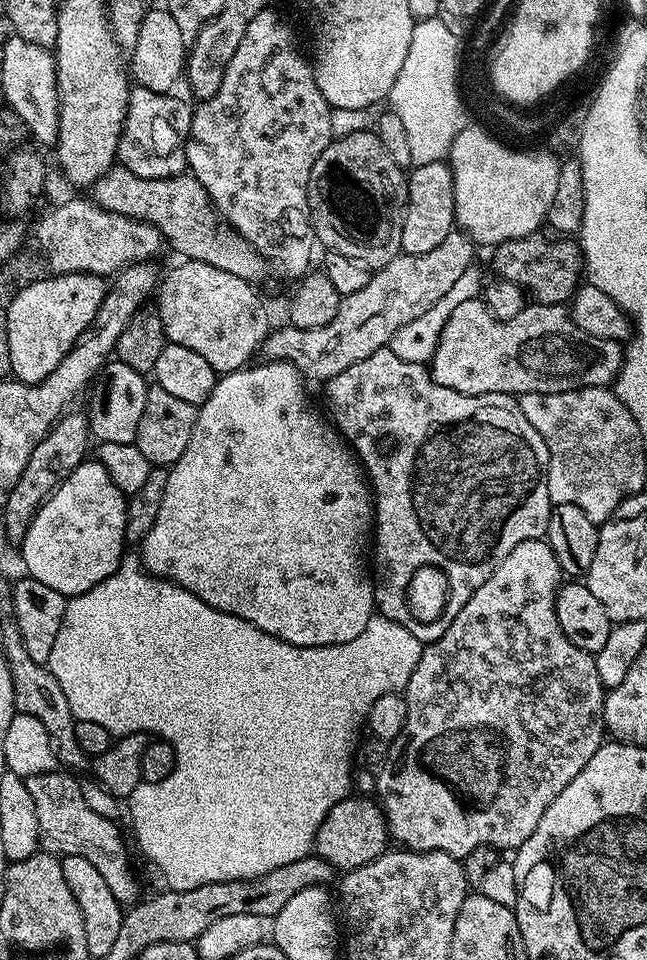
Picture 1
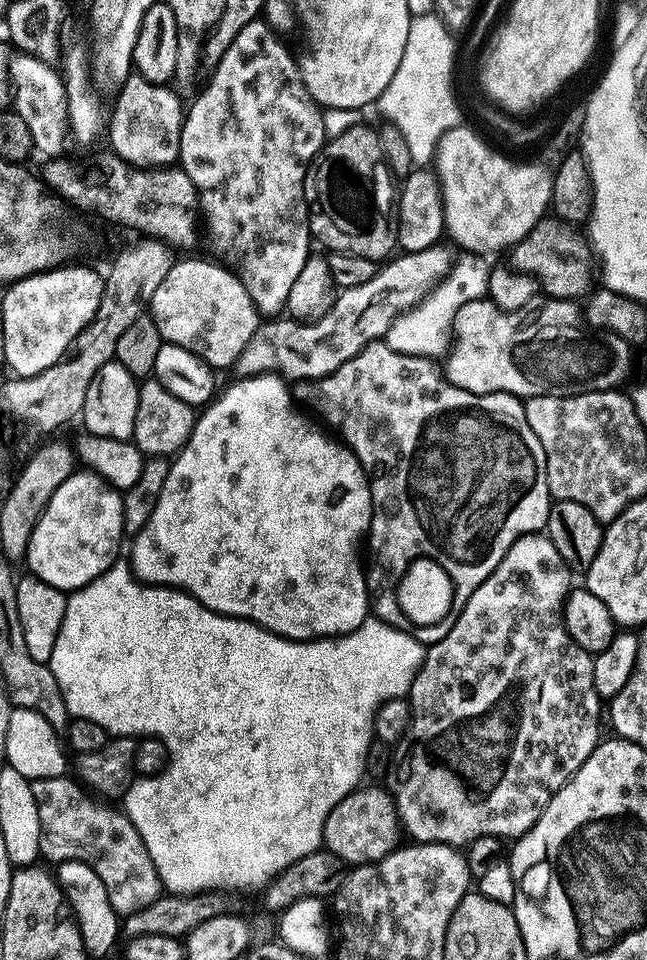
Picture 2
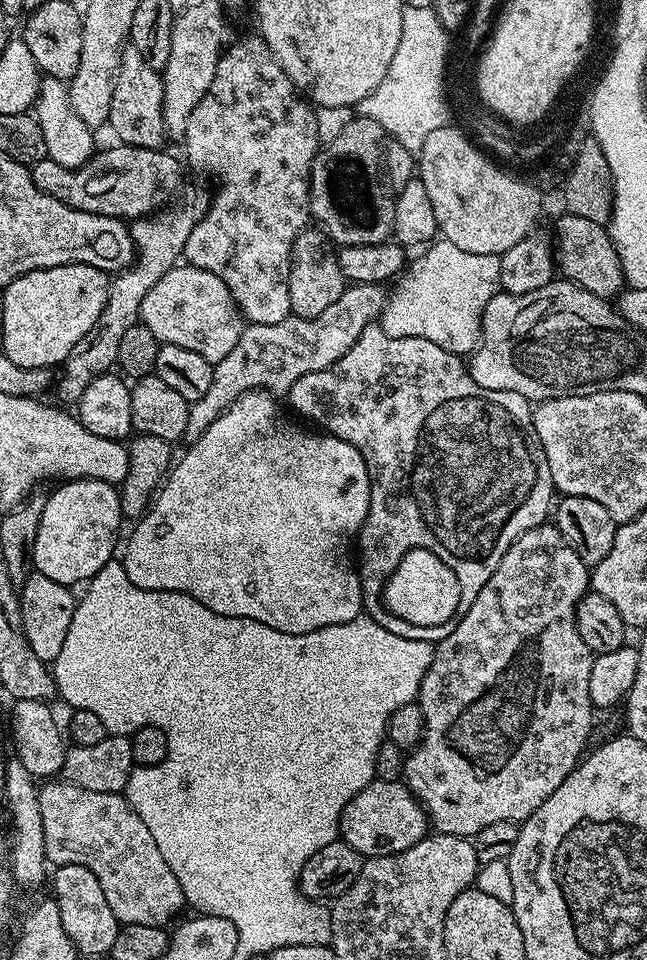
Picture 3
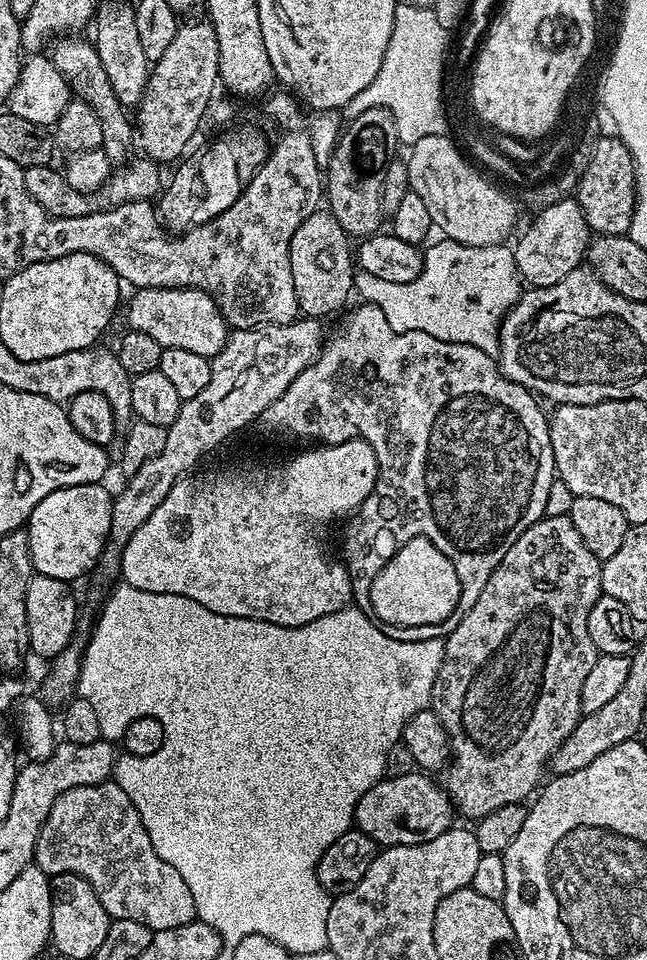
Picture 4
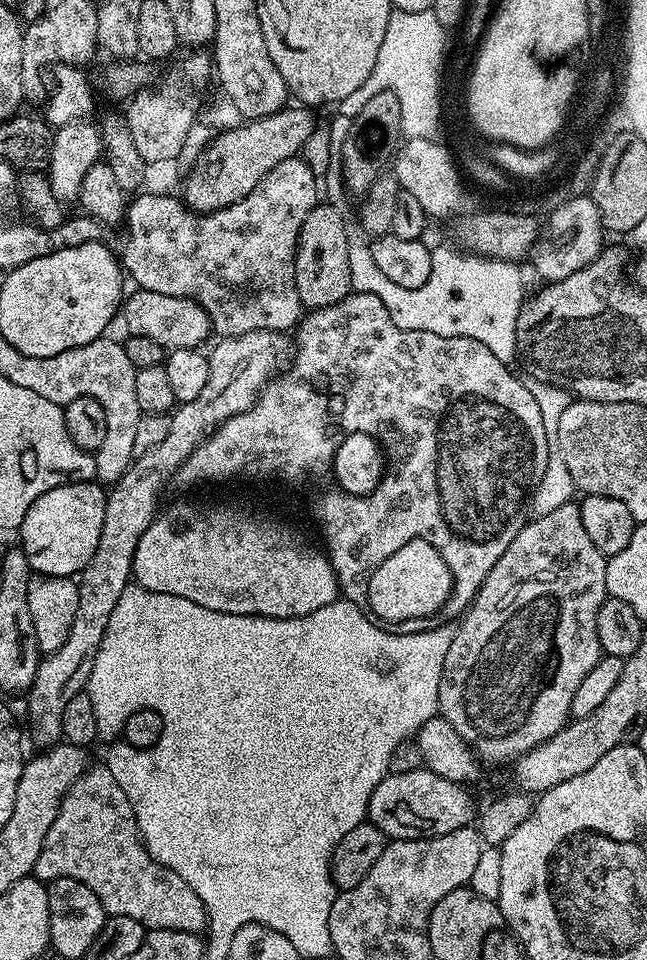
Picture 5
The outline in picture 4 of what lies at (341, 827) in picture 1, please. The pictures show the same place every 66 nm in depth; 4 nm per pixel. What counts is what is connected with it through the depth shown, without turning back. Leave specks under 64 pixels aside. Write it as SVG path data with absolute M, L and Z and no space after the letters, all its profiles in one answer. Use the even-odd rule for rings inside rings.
M414 770L410 774L402 774L401 776L388 776L379 780L373 788L366 790L366 794L362 794L356 807L355 827L359 831L365 832L381 849L421 844L422 842L430 842L430 838L438 838L438 834L453 827L454 805L447 791L441 785L439 788L432 780L435 779L431 775L420 770Z

